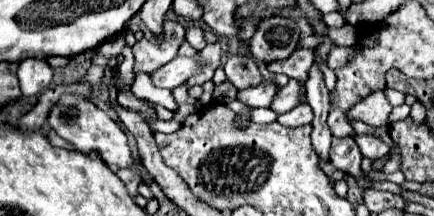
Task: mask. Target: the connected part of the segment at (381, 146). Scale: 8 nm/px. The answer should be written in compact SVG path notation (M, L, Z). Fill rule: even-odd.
M356 134L354 140L356 140L360 152L364 156L368 156L370 160L376 160L376 156L386 156L390 150L390 146L374 134Z

